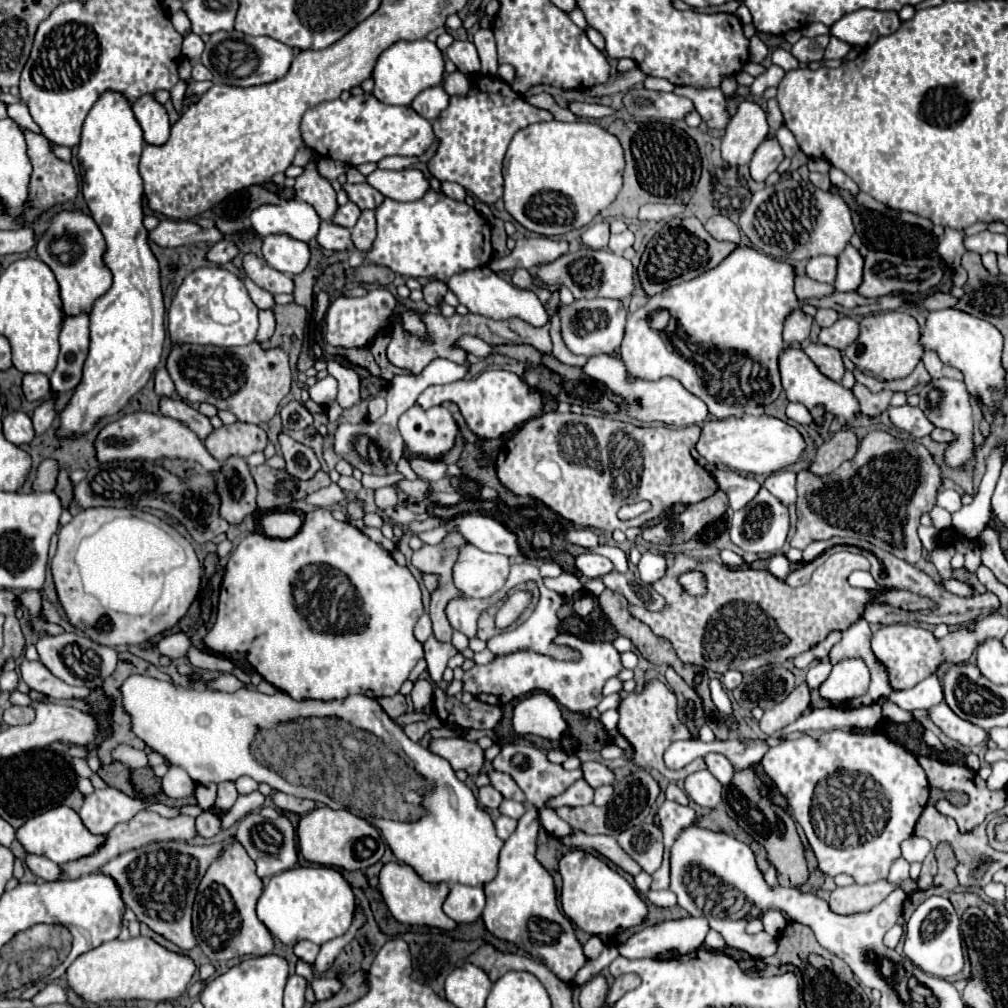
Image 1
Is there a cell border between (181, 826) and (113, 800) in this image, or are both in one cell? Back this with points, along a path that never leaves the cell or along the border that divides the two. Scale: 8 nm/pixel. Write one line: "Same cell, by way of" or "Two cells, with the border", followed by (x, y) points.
Two cells, with the border (107, 835), (116, 825), (129, 822), (140, 811), (156, 812), (170, 819), (177, 818), (177, 816), (195, 817)

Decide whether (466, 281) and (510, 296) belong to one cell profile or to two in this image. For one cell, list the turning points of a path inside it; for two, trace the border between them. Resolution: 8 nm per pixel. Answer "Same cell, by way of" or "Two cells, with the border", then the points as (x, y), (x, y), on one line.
Same cell, by way of (475, 280)

